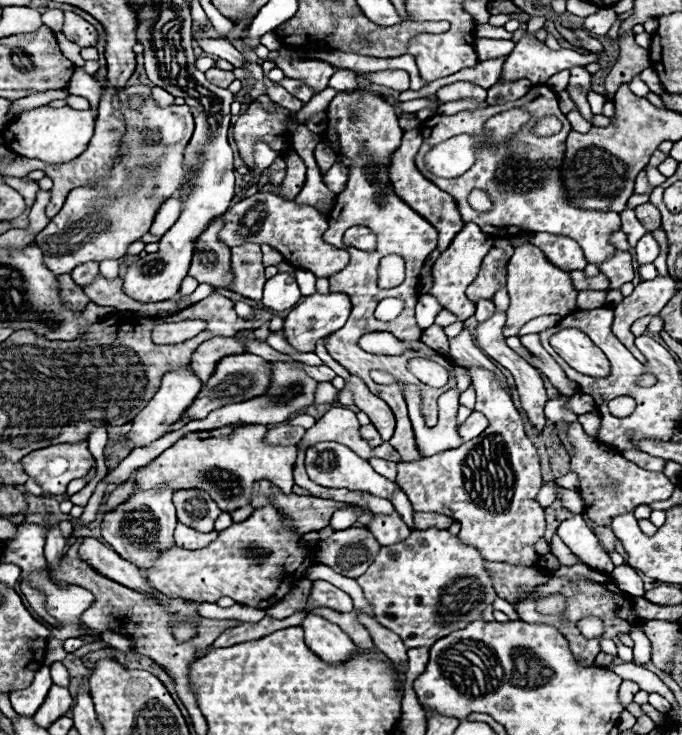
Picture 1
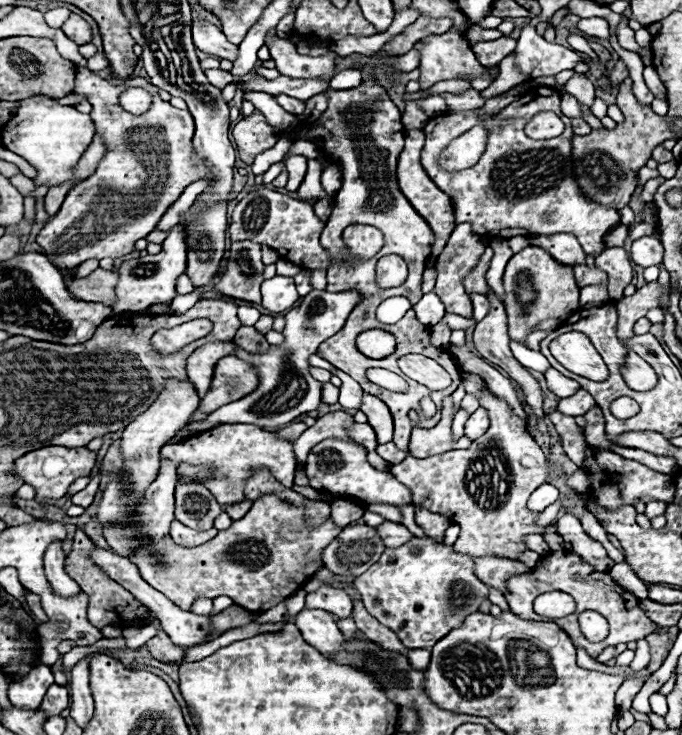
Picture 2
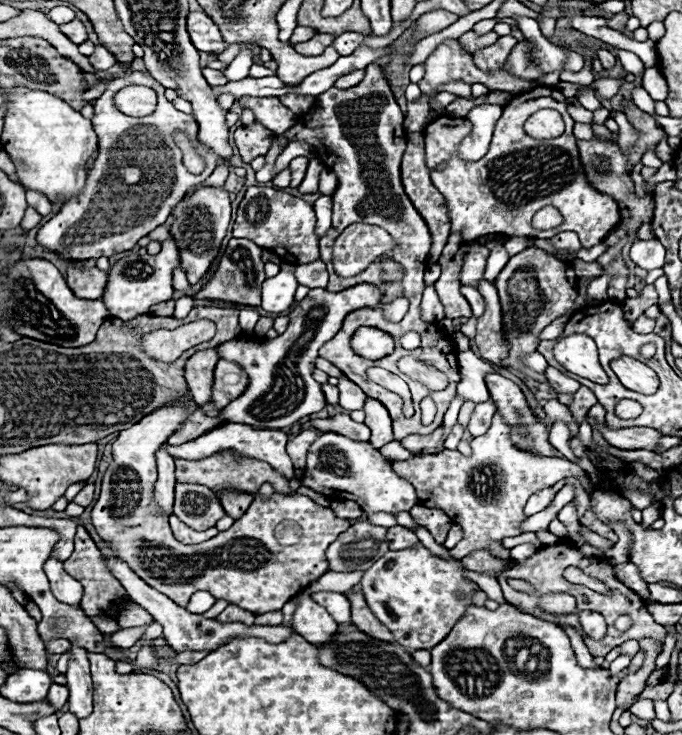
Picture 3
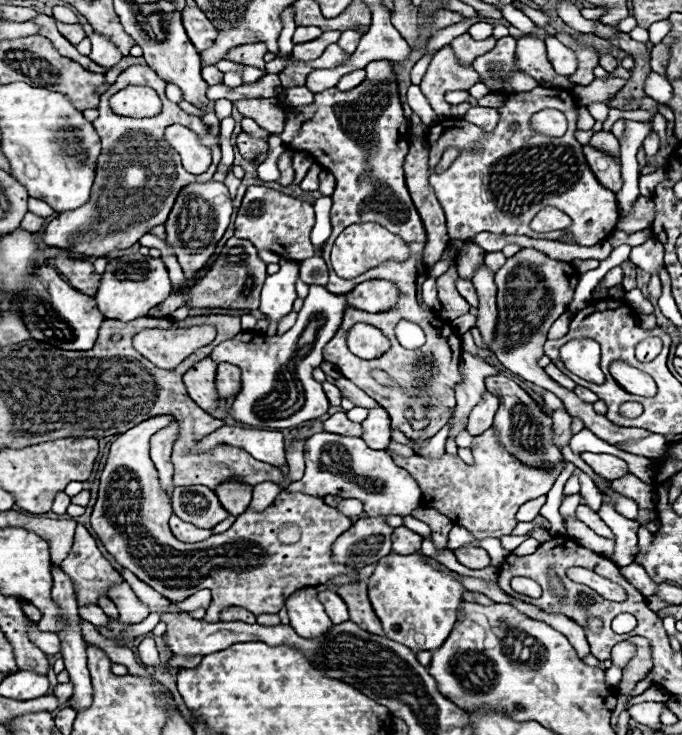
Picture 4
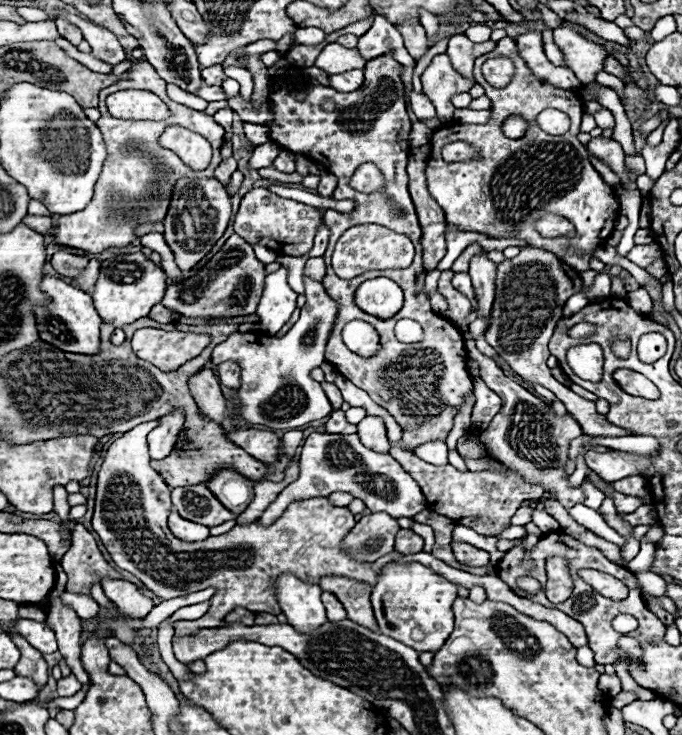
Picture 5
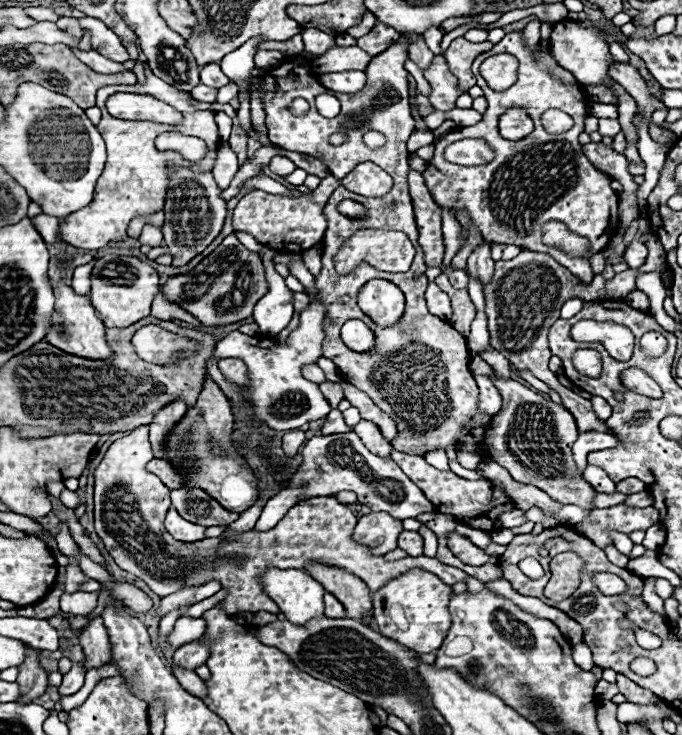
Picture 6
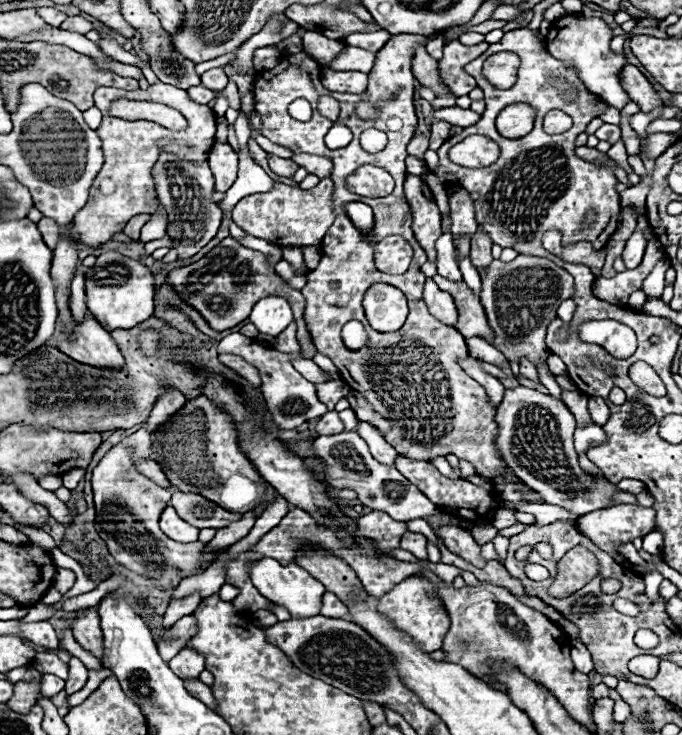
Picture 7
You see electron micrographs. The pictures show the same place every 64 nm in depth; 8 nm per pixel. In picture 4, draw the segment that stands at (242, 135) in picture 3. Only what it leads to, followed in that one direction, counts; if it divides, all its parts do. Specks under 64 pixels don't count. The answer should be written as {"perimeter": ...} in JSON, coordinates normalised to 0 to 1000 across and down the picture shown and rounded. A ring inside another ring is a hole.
{"perimeter":[[[358,180],[349,185],[346,199],[349,199],[352,210],[355,210],[358,215],[364,215],[364,218],[372,218],[381,207],[390,207],[390,204],[393,204],[393,193],[390,193],[390,190],[372,190],[372,188],[367,188],[367,185],[358,182]]]}

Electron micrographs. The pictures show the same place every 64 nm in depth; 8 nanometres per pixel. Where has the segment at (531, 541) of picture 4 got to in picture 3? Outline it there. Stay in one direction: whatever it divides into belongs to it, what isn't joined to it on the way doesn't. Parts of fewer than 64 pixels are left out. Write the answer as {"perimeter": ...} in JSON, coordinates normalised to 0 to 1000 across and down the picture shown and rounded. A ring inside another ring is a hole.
{"perimeter":[[[768,739],[748,748],[748,758],[752,762],[767,765],[787,750],[779,739]]]}

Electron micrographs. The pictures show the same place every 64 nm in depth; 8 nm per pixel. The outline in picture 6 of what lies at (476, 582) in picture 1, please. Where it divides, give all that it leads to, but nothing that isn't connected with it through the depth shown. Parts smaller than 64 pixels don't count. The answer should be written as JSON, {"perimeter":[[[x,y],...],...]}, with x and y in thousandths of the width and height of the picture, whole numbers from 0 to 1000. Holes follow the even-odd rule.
{"perimeter":[[[601,776],[578,789],[572,789],[563,800],[548,808],[548,841],[557,852],[557,860],[572,865],[575,871],[592,876],[595,882],[628,890],[645,882],[654,860],[660,857],[660,833],[657,816],[663,808],[663,797],[651,795],[642,784],[625,776]]]}

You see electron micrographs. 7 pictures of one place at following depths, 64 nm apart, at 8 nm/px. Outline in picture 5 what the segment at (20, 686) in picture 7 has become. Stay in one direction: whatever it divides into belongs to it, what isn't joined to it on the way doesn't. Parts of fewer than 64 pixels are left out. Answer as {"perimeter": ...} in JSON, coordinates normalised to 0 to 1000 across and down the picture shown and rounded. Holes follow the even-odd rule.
{"perimeter":[[[18,863],[18,871],[26,876],[29,890],[32,890],[29,901],[21,909],[23,917],[32,922],[47,922],[53,928],[53,933],[62,939],[67,933],[67,925],[70,925],[70,903],[65,901],[62,890],[53,882],[47,882],[32,865]]]}

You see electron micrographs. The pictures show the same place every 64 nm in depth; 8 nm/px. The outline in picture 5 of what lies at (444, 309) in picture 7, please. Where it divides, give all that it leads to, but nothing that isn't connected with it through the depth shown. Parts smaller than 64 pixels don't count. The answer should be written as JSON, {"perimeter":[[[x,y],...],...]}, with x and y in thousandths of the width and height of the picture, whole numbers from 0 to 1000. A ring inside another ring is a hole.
{"perimeter":[[[636,395],[636,397],[630,400],[630,414],[633,414],[633,424],[639,424],[639,427],[651,427],[651,424],[657,422],[654,405],[651,405],[642,395]]]}

